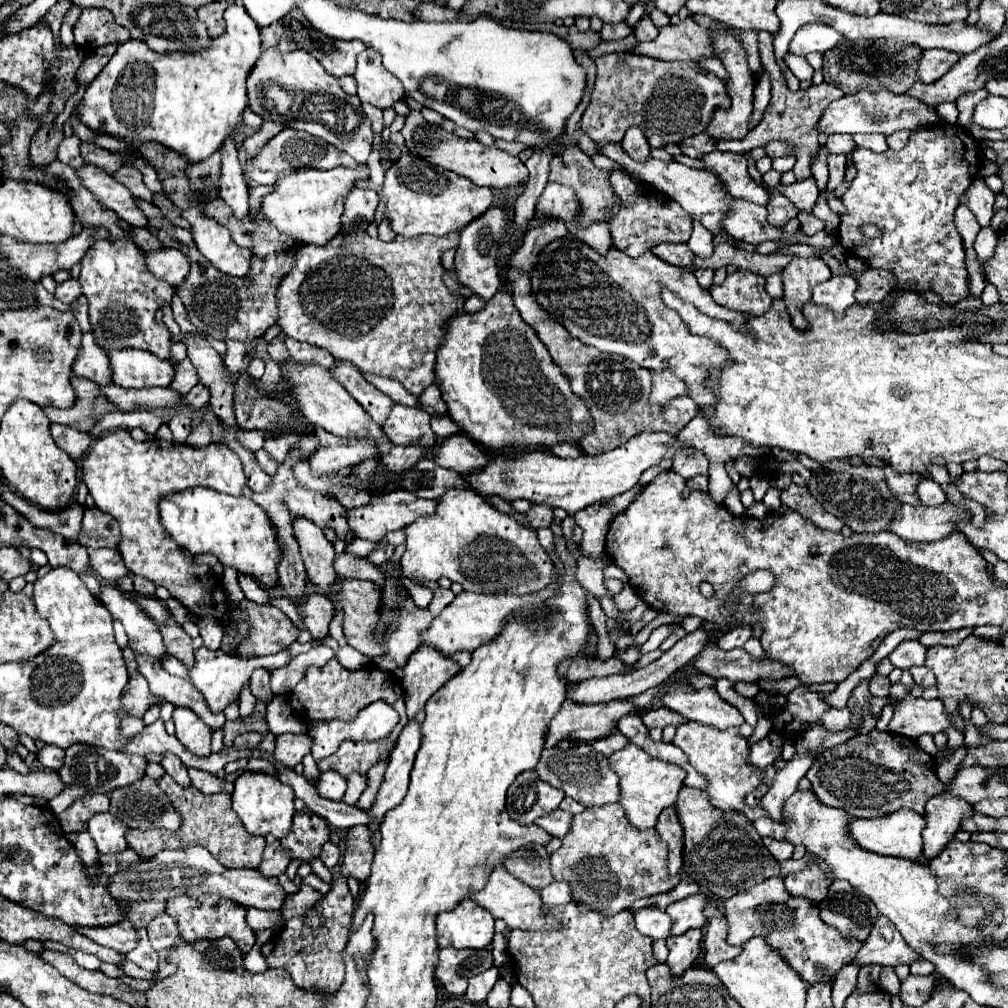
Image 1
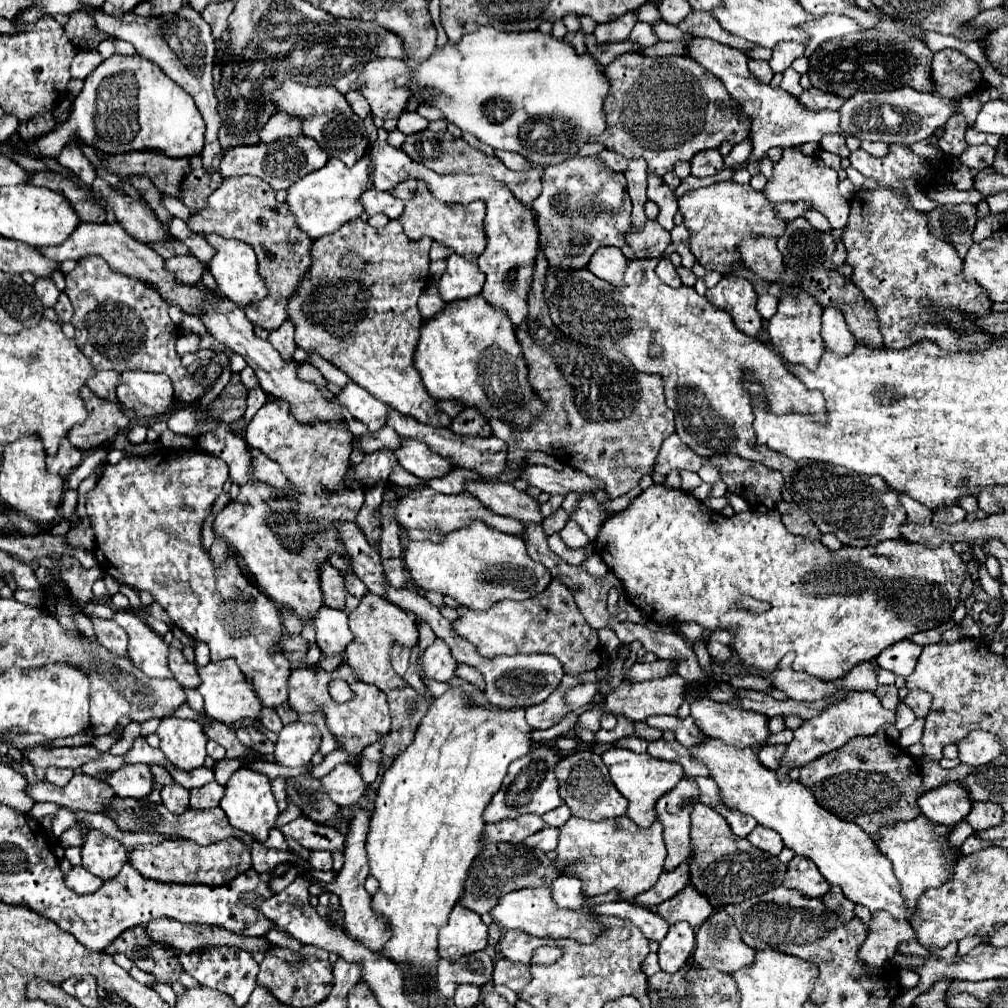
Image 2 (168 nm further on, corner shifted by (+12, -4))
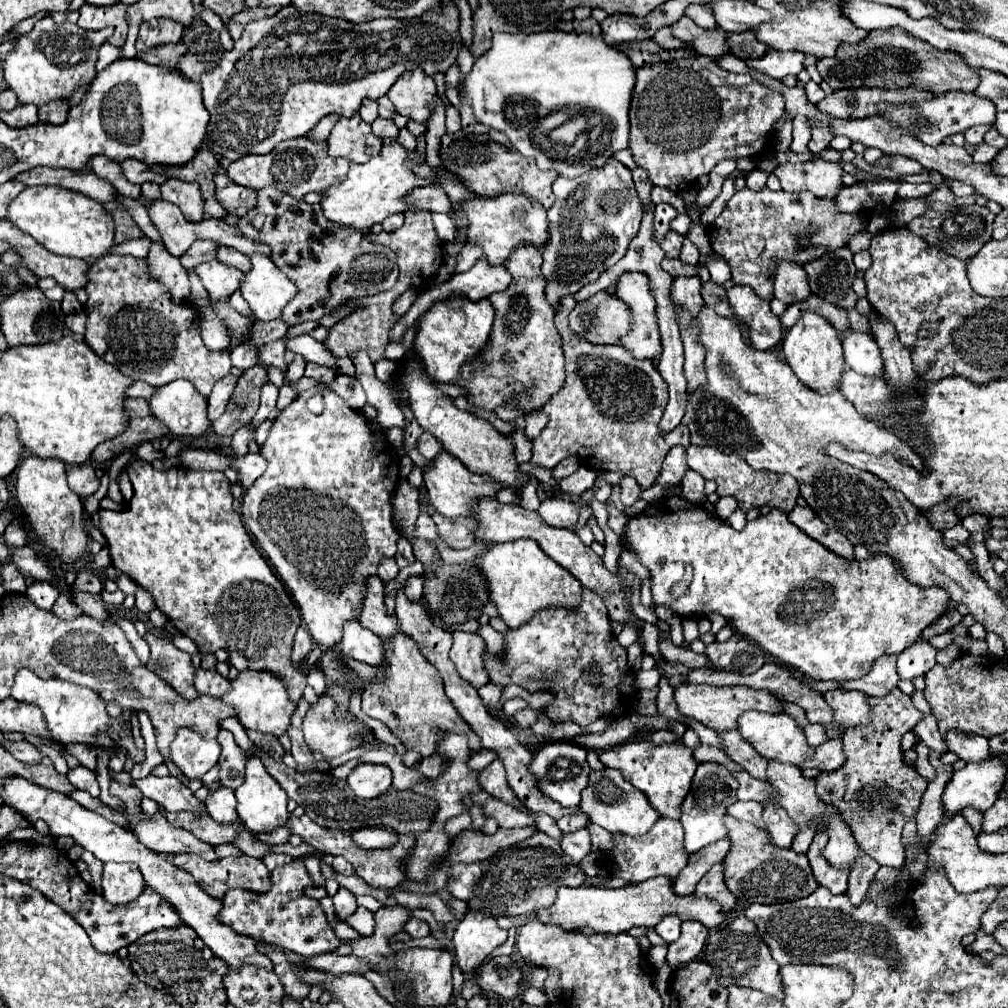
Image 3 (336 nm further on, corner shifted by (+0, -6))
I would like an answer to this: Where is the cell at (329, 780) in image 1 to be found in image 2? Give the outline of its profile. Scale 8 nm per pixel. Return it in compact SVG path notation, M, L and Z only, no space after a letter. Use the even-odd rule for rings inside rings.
M353 763L337 765L329 775L321 779L321 783L329 793L329 797L343 807L355 805L365 795L367 789L367 783L361 781L359 767Z

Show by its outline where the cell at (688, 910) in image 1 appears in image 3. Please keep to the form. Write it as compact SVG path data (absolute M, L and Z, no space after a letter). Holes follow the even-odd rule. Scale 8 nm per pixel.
M721 863L711 867L707 871L707 875L703 875L699 885L695 887L693 897L707 897L707 899L715 901L723 913L727 913L735 905L735 895L731 895L723 883L723 865Z

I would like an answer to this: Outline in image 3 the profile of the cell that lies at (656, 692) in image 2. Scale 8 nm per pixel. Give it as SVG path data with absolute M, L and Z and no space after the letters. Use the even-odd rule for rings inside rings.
M679 685L675 687L675 703L677 703L677 711L685 717L695 717L697 721L701 721L703 725L715 729L715 731L727 731L727 729L735 729L737 727L737 717L743 711L767 711L767 713L779 713L779 699L777 695L769 693L769 691L755 691L751 687L741 687L741 685L733 685L733 687L713 687L713 685Z

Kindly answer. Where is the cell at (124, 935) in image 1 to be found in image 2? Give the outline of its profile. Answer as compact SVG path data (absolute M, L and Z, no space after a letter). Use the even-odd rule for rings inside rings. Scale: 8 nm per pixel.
M133 927L123 931L105 951L109 955L115 953L127 955L139 969L155 975L155 979L163 983L171 983L173 977L175 981L179 981L179 975L183 971L179 959L175 957L173 947L151 941L147 937L145 927Z

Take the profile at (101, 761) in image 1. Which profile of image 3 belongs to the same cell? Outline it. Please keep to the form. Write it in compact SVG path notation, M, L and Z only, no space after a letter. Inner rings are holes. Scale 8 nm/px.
M149 775L145 779L133 779L133 785L149 799L163 805L167 811L205 811L203 803L199 803L191 789L185 787L175 777L157 777Z

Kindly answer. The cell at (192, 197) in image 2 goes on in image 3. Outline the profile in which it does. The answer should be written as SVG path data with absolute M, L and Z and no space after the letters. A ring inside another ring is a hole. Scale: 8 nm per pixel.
M219 165L215 171L215 197L225 207L229 215L241 217L249 209L255 207L255 191L231 183L225 169Z

